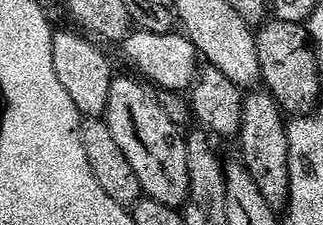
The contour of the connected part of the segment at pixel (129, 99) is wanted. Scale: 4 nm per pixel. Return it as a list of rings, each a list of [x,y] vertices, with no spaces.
[[[120,76],[113,80],[106,114],[108,126],[118,147],[122,147],[122,155],[126,155],[130,167],[134,167],[134,175],[138,175],[141,190],[151,200],[171,209],[180,209],[188,204],[190,191],[185,138],[180,138],[181,130],[168,118],[163,104],[144,93],[145,86],[139,80],[136,81]]]

